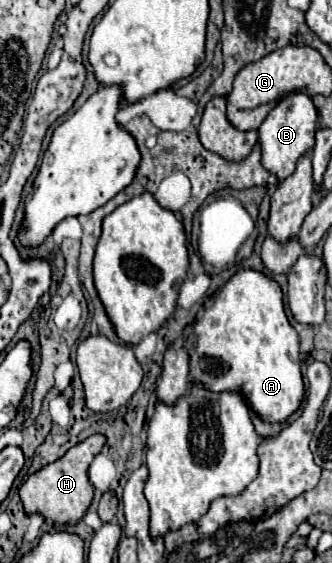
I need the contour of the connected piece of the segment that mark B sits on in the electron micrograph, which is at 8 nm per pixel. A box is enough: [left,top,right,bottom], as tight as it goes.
[258,92,316,182]

